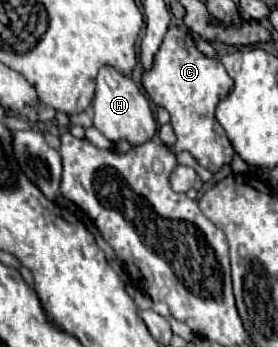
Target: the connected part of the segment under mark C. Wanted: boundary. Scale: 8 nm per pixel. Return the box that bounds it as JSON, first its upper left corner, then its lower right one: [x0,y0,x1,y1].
[143,26,233,174]

